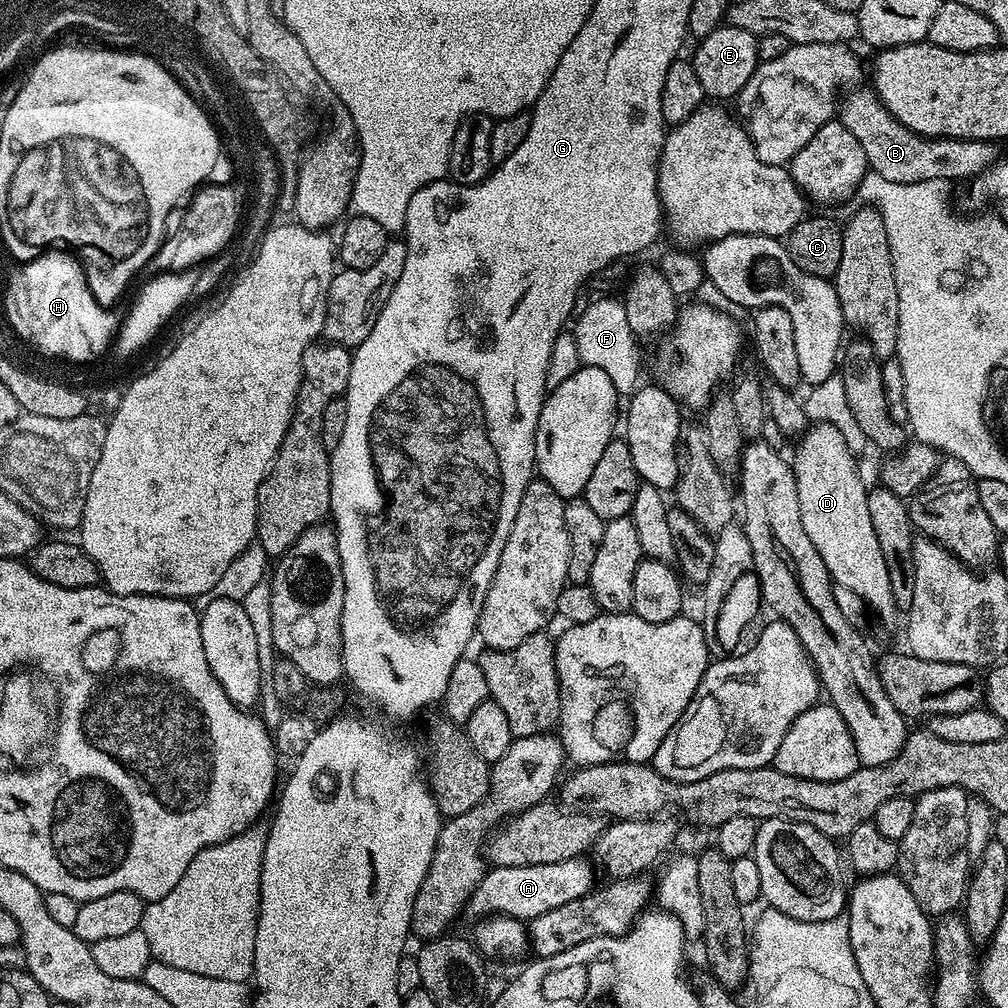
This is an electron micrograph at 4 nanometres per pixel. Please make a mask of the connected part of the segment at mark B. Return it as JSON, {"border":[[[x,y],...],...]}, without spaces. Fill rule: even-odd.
{"border":[[[857,86],[843,97],[838,108],[838,119],[848,127],[850,134],[854,134],[854,138],[858,138],[863,152],[866,153],[869,169],[882,174],[882,178],[890,182],[913,184],[927,180],[967,181],[989,168],[998,156],[997,145],[991,140],[920,136],[914,130],[902,126],[898,118],[891,116],[879,96],[868,86]]]}

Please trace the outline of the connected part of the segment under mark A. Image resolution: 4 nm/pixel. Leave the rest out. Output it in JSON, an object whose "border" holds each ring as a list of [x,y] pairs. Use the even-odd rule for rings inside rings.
{"border":[[[577,858],[566,862],[554,862],[546,866],[510,866],[509,868],[493,867],[485,871],[480,885],[466,905],[467,915],[483,918],[493,914],[512,916],[515,920],[530,922],[546,910],[555,910],[557,906],[566,906],[587,892],[593,891],[592,868],[587,859]]]}

